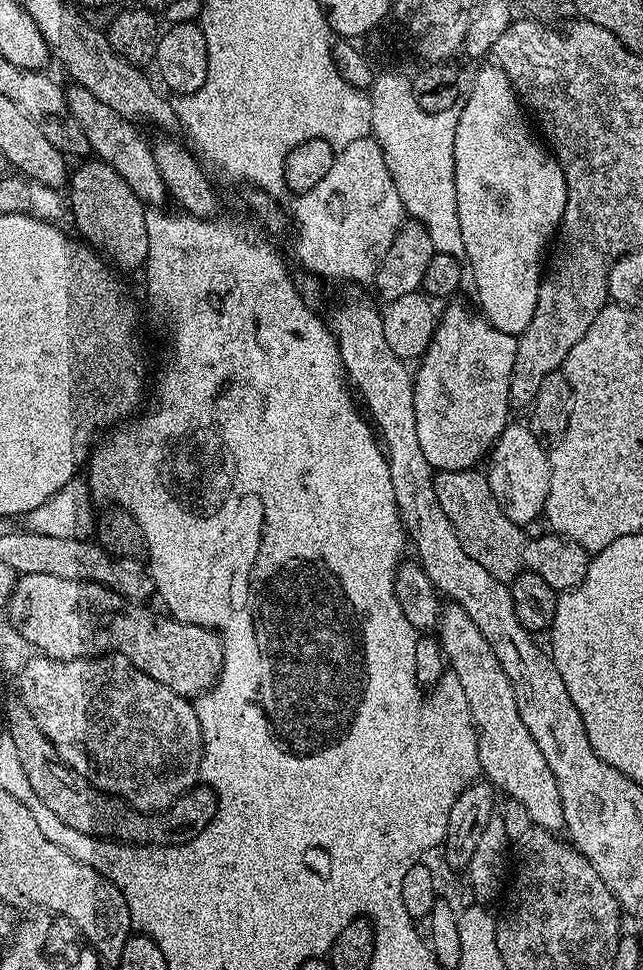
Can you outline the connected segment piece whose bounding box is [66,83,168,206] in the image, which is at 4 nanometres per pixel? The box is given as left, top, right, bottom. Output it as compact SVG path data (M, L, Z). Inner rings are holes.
M73 83L66 92L68 99L68 109L70 114L78 122L82 134L86 134L88 147L99 159L106 161L122 178L126 178L126 186L134 190L134 194L146 206L160 206L163 200L166 200L168 191L162 182L162 174L158 174L158 166L154 162L154 154L149 137L144 137L139 132L133 121L128 120L125 116L118 115L106 102L98 102L90 90L86 90L81 84Z

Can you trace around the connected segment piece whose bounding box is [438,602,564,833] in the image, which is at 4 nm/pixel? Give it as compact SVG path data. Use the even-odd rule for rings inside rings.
M448 602L441 607L439 632L440 648L444 651L445 658L448 659L447 667L456 675L458 682L462 682L462 690L466 693L466 702L470 706L472 715L472 725L476 727L476 741L483 775L507 799L522 802L522 806L526 806L526 814L530 814L535 827L559 833L564 828L564 811L562 810L562 798L558 794L558 782L554 782L554 774L550 771L550 766L546 766L546 757L542 755L542 750L538 750L538 742L534 742L530 730L526 730L526 722L522 722L522 714L518 714L514 686L510 686L510 678L506 678L506 670L502 670L502 662L498 662L498 654L494 654L482 630L474 626L474 618L470 618L470 614L466 614L466 610L462 610L460 604Z

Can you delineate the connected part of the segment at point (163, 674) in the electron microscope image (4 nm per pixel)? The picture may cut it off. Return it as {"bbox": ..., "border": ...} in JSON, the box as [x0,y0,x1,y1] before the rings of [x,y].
{"bbox":[6,573,224,698],"border":[[[26,573],[17,579],[6,607],[14,629],[32,644],[39,655],[50,660],[83,660],[89,656],[107,656],[113,652],[134,662],[134,666],[138,666],[142,674],[150,674],[154,682],[162,682],[162,686],[185,698],[195,698],[208,691],[222,670],[224,641],[221,640],[219,632],[175,620],[171,614],[165,614],[163,611],[151,612],[150,609],[143,608],[146,607],[143,603],[128,600],[113,588],[96,584],[94,581]]]}

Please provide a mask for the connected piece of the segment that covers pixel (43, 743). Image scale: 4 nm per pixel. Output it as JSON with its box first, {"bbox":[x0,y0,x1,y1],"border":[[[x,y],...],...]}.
{"bbox":[4,698,217,848],"border":[[[12,698],[4,708],[4,716],[8,719],[6,733],[14,738],[23,773],[27,775],[31,789],[46,806],[58,814],[58,818],[62,818],[62,822],[66,822],[66,826],[74,826],[74,830],[99,836],[101,840],[154,848],[164,848],[167,844],[185,844],[190,842],[190,838],[198,838],[202,830],[210,826],[216,813],[217,797],[212,788],[191,788],[189,792],[183,792],[163,812],[143,812],[130,806],[122,798],[98,790],[86,778],[78,775],[69,764],[65,764],[46,738],[46,734],[42,734],[38,722],[34,722],[30,710],[26,710],[26,706],[21,704],[19,699]]]}

